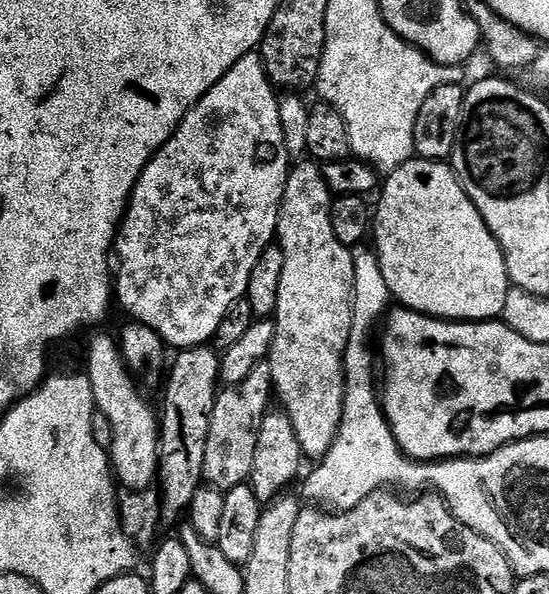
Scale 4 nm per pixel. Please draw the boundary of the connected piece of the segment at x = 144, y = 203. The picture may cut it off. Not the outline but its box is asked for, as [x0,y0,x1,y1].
[114,52,290,350]

